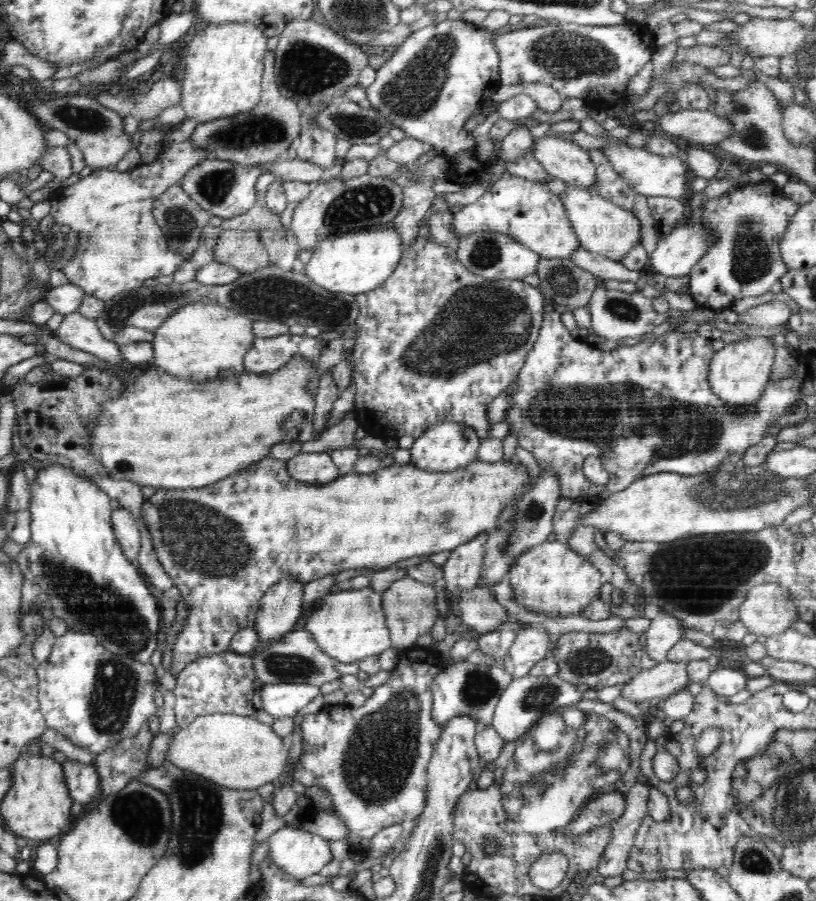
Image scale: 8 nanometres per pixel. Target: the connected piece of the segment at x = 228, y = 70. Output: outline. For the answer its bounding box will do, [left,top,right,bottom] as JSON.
[178,22,268,123]

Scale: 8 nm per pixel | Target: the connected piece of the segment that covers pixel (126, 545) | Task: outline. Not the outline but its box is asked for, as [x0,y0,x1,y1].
[111,508,141,562]

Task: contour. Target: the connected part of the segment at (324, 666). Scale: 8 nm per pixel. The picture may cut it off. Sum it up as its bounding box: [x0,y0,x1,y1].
[251,629,342,687]

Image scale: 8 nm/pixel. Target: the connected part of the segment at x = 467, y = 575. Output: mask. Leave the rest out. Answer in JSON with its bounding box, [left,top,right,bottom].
[442,532,489,633]

